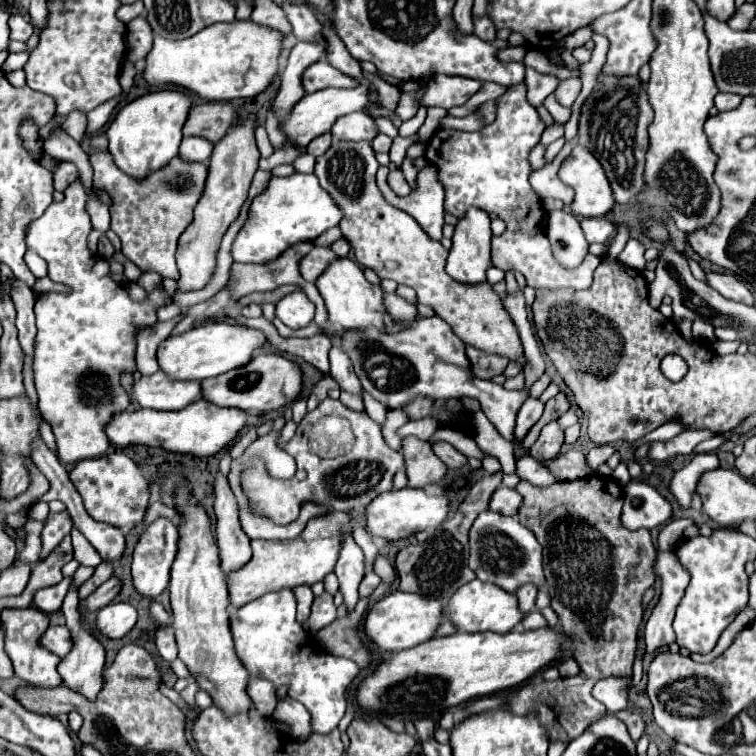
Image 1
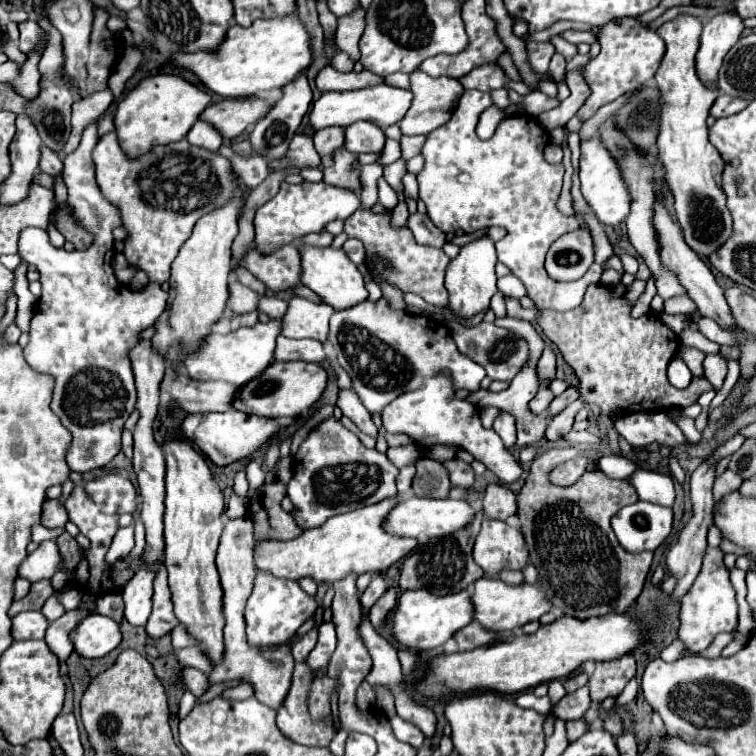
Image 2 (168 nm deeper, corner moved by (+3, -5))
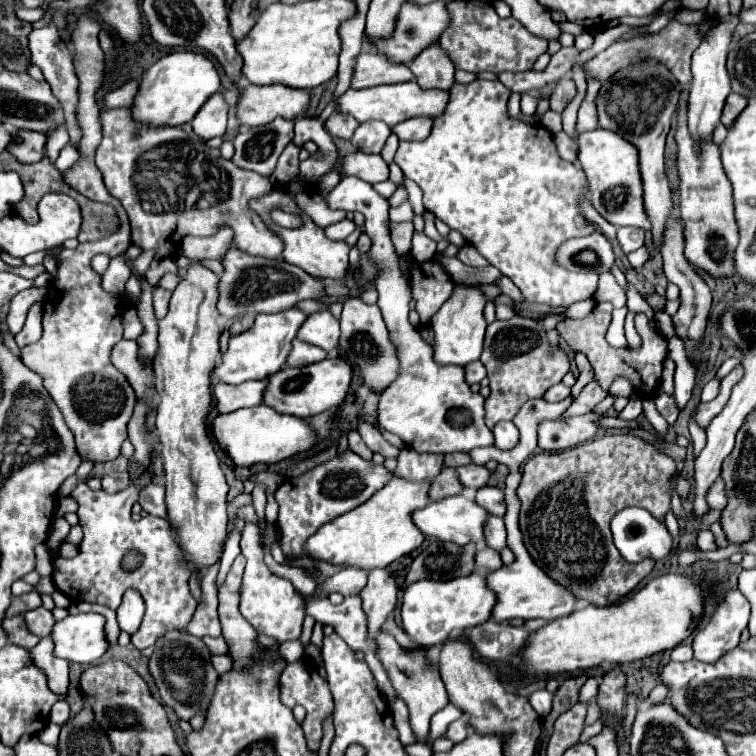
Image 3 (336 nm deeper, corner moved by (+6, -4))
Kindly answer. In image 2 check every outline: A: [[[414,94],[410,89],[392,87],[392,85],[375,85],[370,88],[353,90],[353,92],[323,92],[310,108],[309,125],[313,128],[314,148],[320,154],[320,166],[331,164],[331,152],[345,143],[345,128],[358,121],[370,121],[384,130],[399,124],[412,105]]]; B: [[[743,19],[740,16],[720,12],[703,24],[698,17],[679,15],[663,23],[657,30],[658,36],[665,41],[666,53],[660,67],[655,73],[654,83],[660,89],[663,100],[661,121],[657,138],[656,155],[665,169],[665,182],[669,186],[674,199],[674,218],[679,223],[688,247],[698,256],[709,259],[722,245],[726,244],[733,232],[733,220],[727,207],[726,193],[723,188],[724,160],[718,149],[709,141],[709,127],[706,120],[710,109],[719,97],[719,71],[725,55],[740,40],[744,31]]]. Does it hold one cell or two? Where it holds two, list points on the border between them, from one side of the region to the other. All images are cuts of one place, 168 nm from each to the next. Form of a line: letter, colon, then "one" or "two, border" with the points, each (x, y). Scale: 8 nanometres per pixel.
A: two, border (344, 128), (338, 125), (331, 125), (317, 128), (314, 131)
B: two, border (703, 24), (699, 36), (698, 50), (694, 57), (694, 72), (704, 84), (715, 87)

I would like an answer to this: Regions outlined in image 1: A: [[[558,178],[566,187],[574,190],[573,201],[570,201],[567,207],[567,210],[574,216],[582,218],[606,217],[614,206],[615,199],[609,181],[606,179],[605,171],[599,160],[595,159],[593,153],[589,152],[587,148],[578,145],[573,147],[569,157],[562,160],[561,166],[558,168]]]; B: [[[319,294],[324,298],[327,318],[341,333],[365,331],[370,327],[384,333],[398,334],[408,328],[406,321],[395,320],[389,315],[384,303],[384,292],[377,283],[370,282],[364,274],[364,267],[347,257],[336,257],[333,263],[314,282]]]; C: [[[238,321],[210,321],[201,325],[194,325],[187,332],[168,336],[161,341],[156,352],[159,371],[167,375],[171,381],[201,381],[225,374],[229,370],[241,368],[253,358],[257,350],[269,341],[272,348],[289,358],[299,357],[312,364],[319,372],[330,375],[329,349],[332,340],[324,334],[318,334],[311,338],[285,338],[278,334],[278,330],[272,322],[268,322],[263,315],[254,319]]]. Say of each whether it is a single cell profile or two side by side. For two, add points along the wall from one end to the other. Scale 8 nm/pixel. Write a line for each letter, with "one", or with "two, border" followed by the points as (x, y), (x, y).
A: one
B: one
C: two, border (243, 324), (260, 329), (267, 340)

